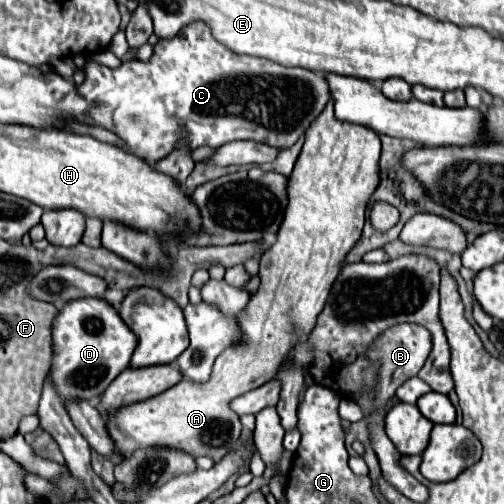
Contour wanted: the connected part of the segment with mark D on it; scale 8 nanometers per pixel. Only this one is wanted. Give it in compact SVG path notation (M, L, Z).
M98 298L68 302L52 322L52 364L48 372L50 384L62 398L62 404L100 396L108 384L128 368L136 344L136 336L108 302Z

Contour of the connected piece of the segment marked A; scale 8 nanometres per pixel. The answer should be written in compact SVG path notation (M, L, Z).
M330 100L324 112L310 124L306 130L306 142L296 160L294 172L288 182L288 208L284 222L278 230L278 240L270 246L260 258L260 288L250 296L246 308L238 316L238 328L242 330L242 340L226 348L214 362L212 378L206 384L190 384L188 380L178 382L170 390L148 398L138 404L120 408L116 414L108 416L108 432L116 444L116 450L124 456L130 456L136 448L142 446L168 446L190 452L192 456L212 456L216 462L234 448L240 438L240 418L230 408L230 402L236 396L242 396L248 390L254 390L268 380L276 378L278 372L294 362L294 346L310 334L316 324L316 316L322 312L324 302L330 294L330 288L340 274L342 262L350 248L358 242L362 226L366 222L366 206L370 196L380 184L378 174L380 160L380 136L362 124L338 120L334 116L334 102Z

